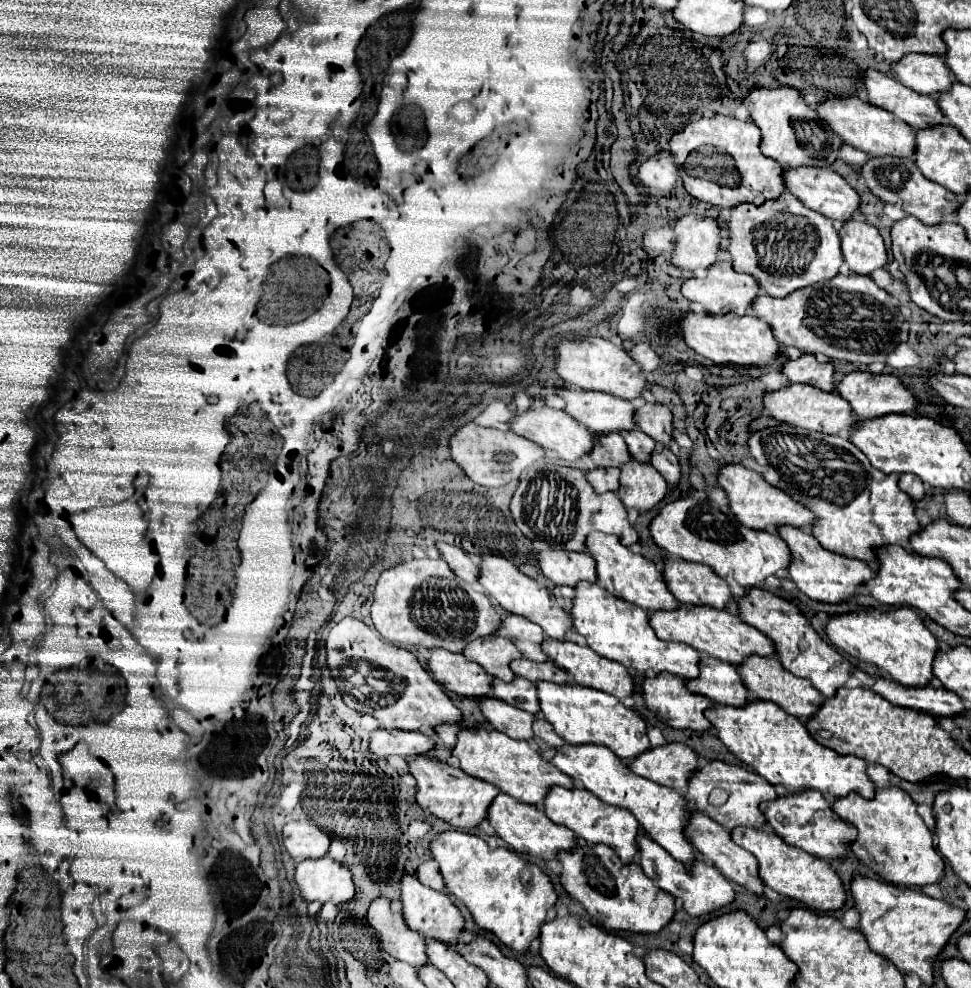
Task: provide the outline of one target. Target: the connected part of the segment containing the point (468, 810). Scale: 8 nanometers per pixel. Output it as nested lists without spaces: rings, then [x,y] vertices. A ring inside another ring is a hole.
[[[419,754],[407,760],[409,772],[417,780],[417,802],[425,812],[431,812],[433,816],[449,822],[451,826],[457,826],[461,830],[469,830],[477,826],[481,820],[487,818],[487,808],[493,802],[493,798],[499,794],[499,790],[479,778],[473,778],[459,768],[449,766],[447,762],[437,760],[429,754]]]

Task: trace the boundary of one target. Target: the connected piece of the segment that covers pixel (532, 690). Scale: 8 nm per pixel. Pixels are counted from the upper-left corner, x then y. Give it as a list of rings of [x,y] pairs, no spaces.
[[[515,676],[515,680],[511,680],[511,682],[503,682],[503,680],[493,678],[491,692],[495,698],[499,698],[519,710],[525,710],[531,714],[535,714],[539,710],[537,688],[533,682],[525,680],[523,676]]]

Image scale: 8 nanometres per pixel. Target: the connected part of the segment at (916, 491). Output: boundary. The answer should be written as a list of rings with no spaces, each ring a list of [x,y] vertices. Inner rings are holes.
[[[899,474],[899,488],[903,492],[907,492],[913,500],[921,500],[925,494],[925,486],[923,486],[921,478],[913,476],[913,474]]]

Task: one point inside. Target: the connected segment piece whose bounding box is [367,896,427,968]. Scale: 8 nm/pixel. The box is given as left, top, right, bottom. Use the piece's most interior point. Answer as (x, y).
(396, 938)

